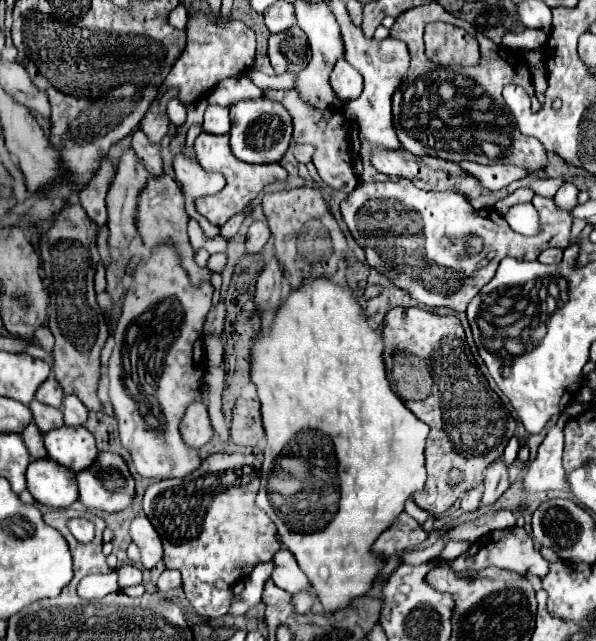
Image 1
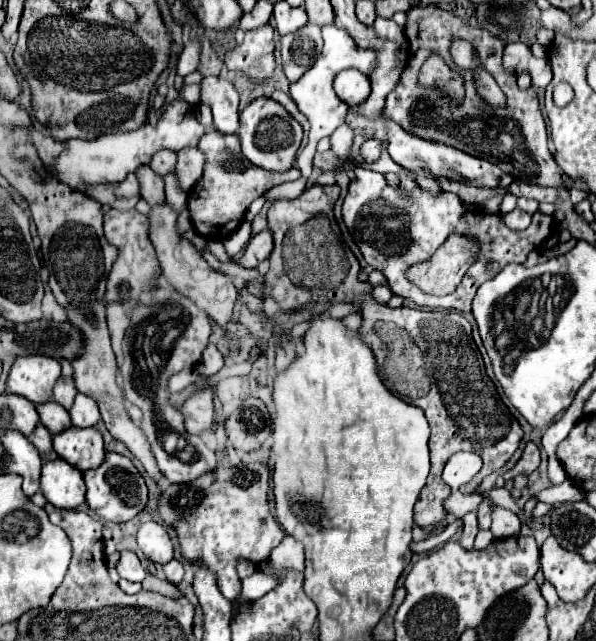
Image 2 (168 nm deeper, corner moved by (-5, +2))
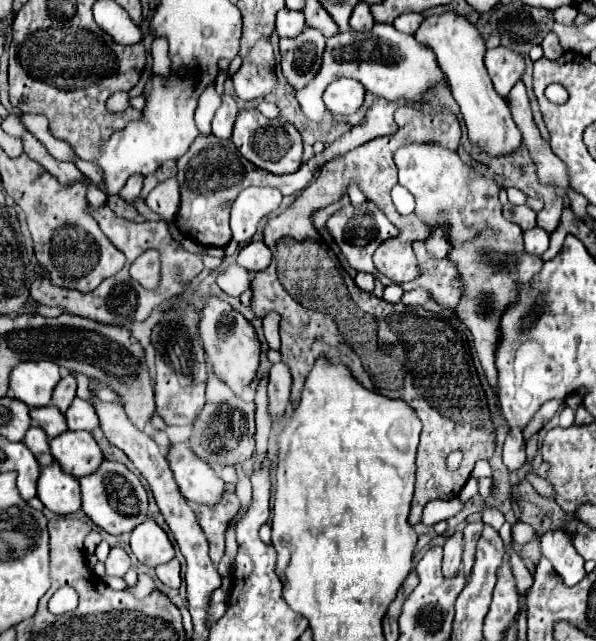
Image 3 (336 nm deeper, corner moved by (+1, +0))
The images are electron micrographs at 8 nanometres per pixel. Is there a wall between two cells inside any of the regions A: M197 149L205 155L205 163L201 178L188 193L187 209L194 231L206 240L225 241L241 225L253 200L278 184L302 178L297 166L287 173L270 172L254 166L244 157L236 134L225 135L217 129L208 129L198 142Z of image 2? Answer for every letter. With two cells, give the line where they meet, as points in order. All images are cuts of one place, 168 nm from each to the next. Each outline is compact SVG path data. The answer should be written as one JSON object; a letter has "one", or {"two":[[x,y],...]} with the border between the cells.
{"A":"one"}

